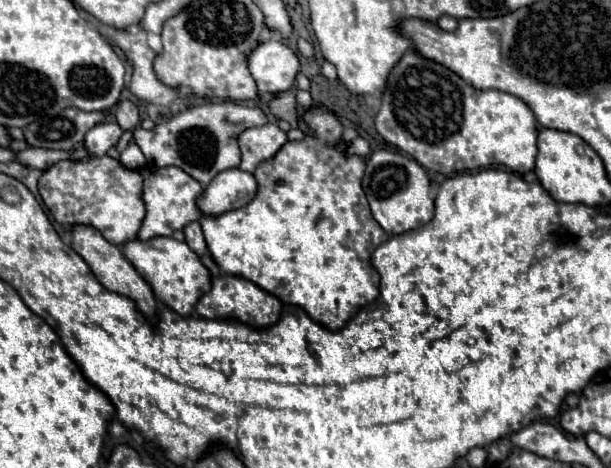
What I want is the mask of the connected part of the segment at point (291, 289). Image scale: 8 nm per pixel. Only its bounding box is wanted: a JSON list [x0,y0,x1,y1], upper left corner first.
[200,107,390,331]

